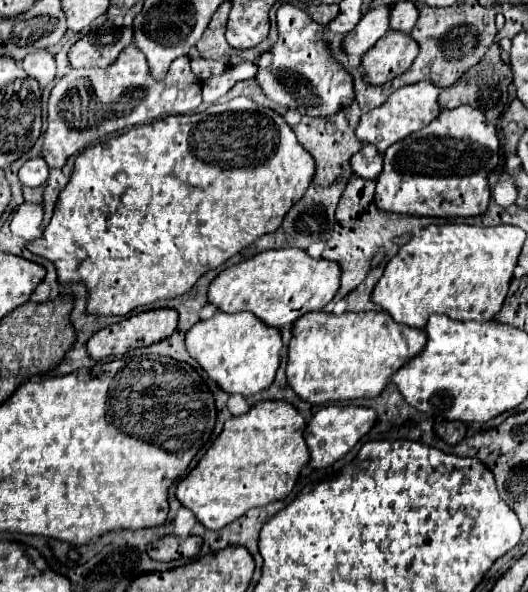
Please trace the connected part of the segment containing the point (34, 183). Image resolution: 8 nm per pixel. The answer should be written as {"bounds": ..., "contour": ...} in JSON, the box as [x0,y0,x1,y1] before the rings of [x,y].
{"bounds":[18,157,50,187],"contour":[[[36,157],[22,165],[18,177],[20,177],[22,185],[26,185],[26,187],[40,187],[48,181],[48,173],[50,173],[50,169],[48,169],[46,161],[42,157]]]}

